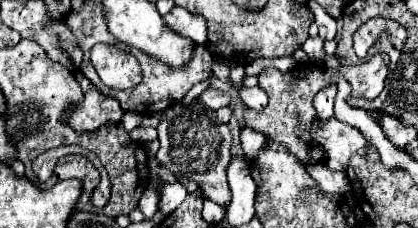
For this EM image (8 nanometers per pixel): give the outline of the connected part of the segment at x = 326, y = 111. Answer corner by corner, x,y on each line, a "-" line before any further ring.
335,85
323,87
323,89
315,95
315,99
313,99
317,117
319,117
319,119
329,119
329,117
333,117
333,103
335,103

